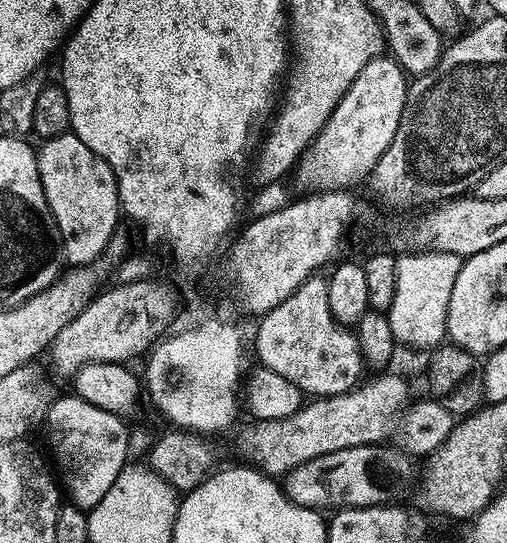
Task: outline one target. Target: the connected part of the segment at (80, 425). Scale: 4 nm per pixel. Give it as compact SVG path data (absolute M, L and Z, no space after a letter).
M73 401L74 403L53 403L51 402L46 408L44 424L50 430L50 451L54 454L53 462L56 464L57 474L60 476L61 486L68 494L69 502L75 507L89 509L94 507L108 493L112 481L116 481L118 472L127 466L126 450L131 446L132 439L124 439L124 432L118 431L118 427L110 427L108 419L104 419L104 409L100 409L91 403Z

